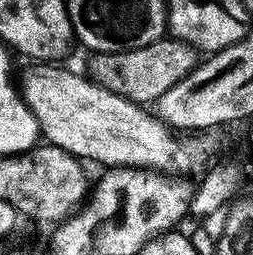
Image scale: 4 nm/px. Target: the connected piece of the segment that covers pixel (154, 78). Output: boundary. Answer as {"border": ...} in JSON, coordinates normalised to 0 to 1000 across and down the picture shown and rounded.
{"border":[[[636,149],[593,165],[593,180],[368,216],[356,298],[419,353],[494,376],[538,408],[585,416],[597,412],[597,392],[601,404],[628,400],[640,369],[656,369],[656,353],[672,353],[680,337],[704,337],[704,322],[719,322],[779,267],[775,216],[783,216],[783,192],[763,173],[739,173],[731,157]]]}

